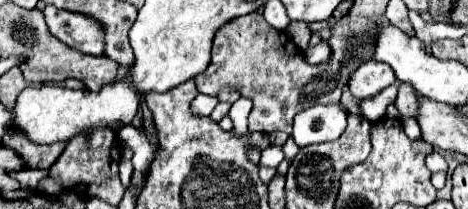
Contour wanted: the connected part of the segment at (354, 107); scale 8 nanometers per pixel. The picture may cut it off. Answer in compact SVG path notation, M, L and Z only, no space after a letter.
M344 90L344 96L342 96L342 104L348 108L348 114L354 114L354 116L362 116L360 114L360 100L354 98L348 90Z

